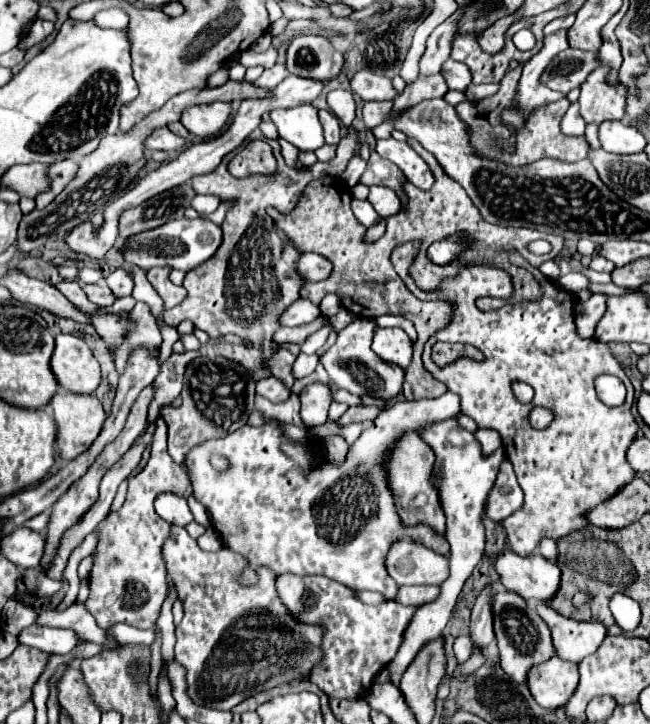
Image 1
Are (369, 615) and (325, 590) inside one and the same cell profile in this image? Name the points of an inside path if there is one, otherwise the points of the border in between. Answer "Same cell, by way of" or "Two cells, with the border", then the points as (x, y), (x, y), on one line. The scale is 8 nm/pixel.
Same cell, by way of (344, 603)

